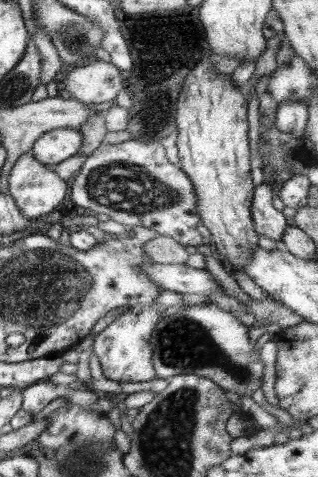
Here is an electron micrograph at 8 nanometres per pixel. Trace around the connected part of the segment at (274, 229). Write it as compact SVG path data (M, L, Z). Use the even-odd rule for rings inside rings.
M263 183L255 186L253 199L254 225L262 236L275 240L279 248L282 248L282 235L289 227L287 225L289 219L282 211L275 209L271 199L273 199L273 190L269 184Z

